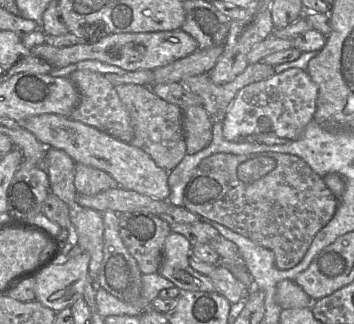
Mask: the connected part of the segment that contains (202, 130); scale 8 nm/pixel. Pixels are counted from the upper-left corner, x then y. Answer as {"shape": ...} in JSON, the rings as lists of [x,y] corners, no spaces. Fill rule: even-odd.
{"shape":[[[201,105],[190,106],[182,111],[187,154],[192,155],[211,143],[213,122]]]}

